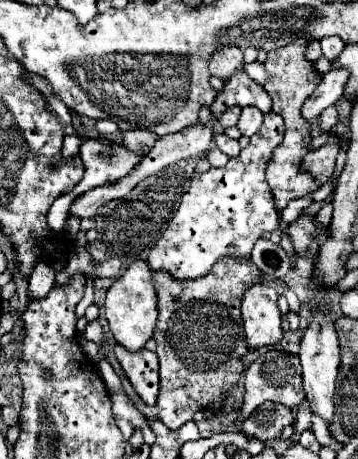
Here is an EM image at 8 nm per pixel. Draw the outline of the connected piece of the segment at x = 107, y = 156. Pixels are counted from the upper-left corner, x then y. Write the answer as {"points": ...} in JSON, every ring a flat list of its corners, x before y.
{"points":[[93,139,81,143,79,157,83,161,85,175,73,189,75,195,83,195,87,189,123,179,143,159,143,155,133,155,123,145,109,147]]}

